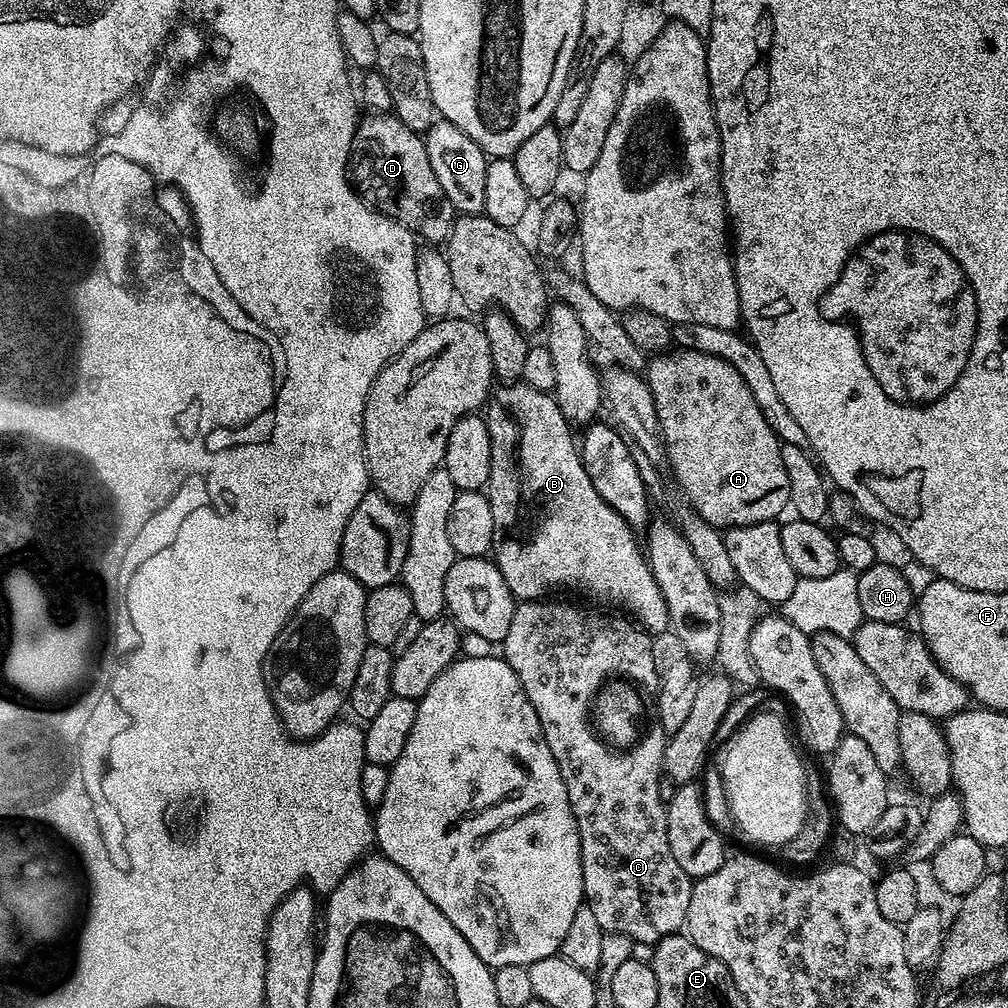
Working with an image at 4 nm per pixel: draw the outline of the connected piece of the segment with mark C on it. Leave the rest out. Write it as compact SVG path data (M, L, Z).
M541 598L539 600L526 600L517 603L513 611L510 630L507 631L503 640L502 658L514 670L526 698L530 698L530 706L534 706L534 714L538 714L538 722L542 726L542 734L546 738L546 746L550 746L550 754L554 754L554 762L558 762L558 774L562 774L562 782L566 786L566 798L570 798L570 810L574 814L574 822L578 826L578 838L580 839L580 857L582 858L582 882L584 883L584 904L590 908L591 913L601 927L603 933L626 935L637 945L648 944L655 946L662 938L677 935L685 927L688 918L688 907L690 906L690 894L692 893L693 877L678 866L674 854L670 854L670 838L666 830L666 818L668 809L665 797L660 797L660 780L664 776L664 745L666 735L659 726L645 731L640 739L630 748L617 750L609 746L598 735L592 727L590 709L592 699L600 691L605 682L613 678L627 680L641 689L655 689L658 684L658 668L656 670L656 652L652 649L653 637L645 632L643 628L627 619L616 616L599 616L596 612L587 612L584 608L575 608L572 604L555 604L552 598Z

